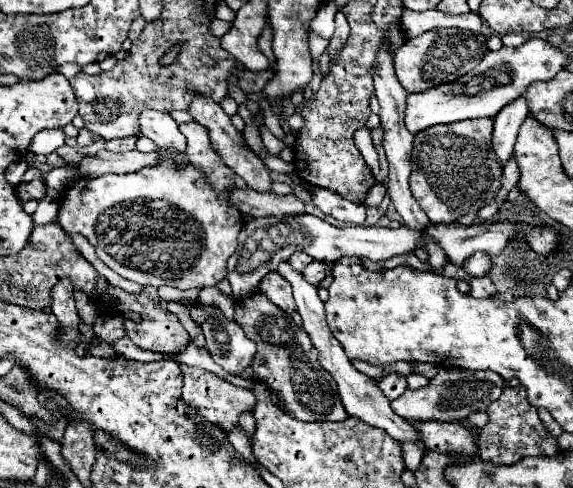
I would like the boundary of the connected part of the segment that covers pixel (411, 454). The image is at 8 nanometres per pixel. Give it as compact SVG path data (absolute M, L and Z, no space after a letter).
M404 442L404 460L410 472L418 470L424 452L426 452L426 446L422 442Z

